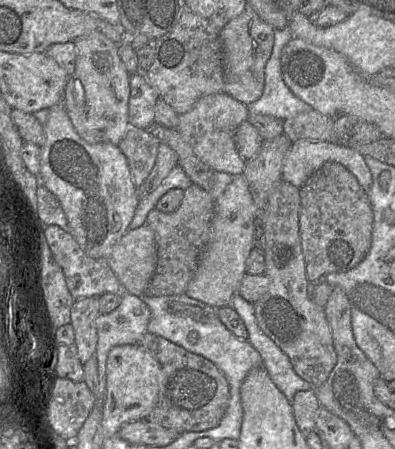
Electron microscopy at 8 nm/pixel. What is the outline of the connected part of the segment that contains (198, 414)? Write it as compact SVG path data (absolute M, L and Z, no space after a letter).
M151 332L143 335L139 345L161 365L158 401L146 420L179 433L205 431L219 426L230 397L229 383L222 371L203 356Z

